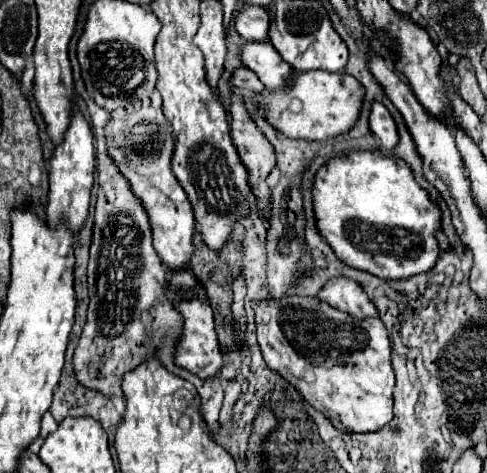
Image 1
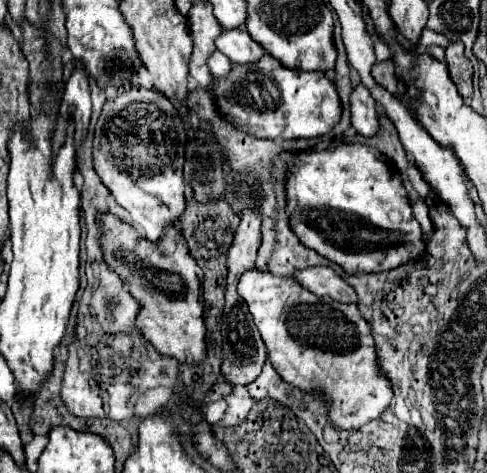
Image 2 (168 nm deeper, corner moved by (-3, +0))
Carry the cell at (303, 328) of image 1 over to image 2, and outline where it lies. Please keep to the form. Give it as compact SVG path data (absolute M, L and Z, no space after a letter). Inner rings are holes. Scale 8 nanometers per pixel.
M313 266L299 270L293 280L249 270L241 276L237 292L249 306L273 368L285 382L317 394L327 404L333 426L359 430L363 424L381 418L391 404L391 382L379 368L371 326L357 308L359 296L339 274L327 266Z

